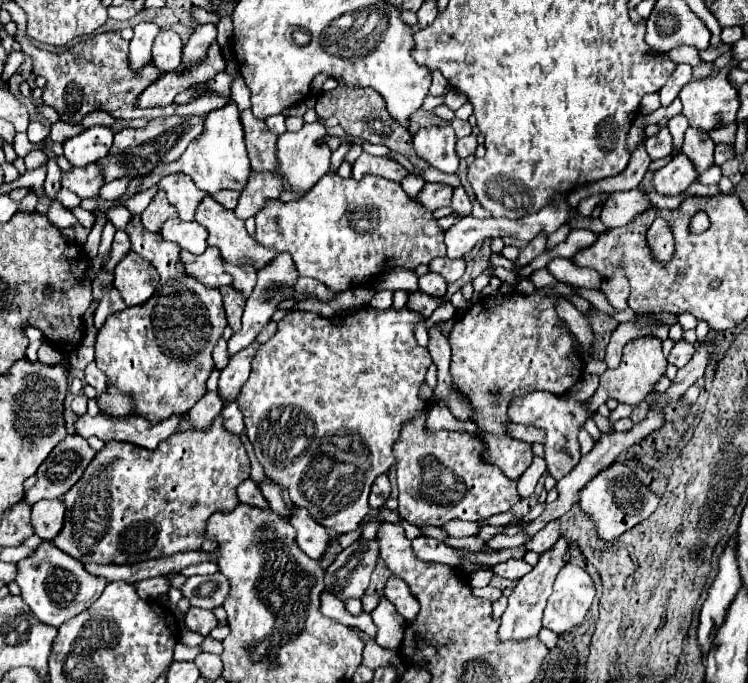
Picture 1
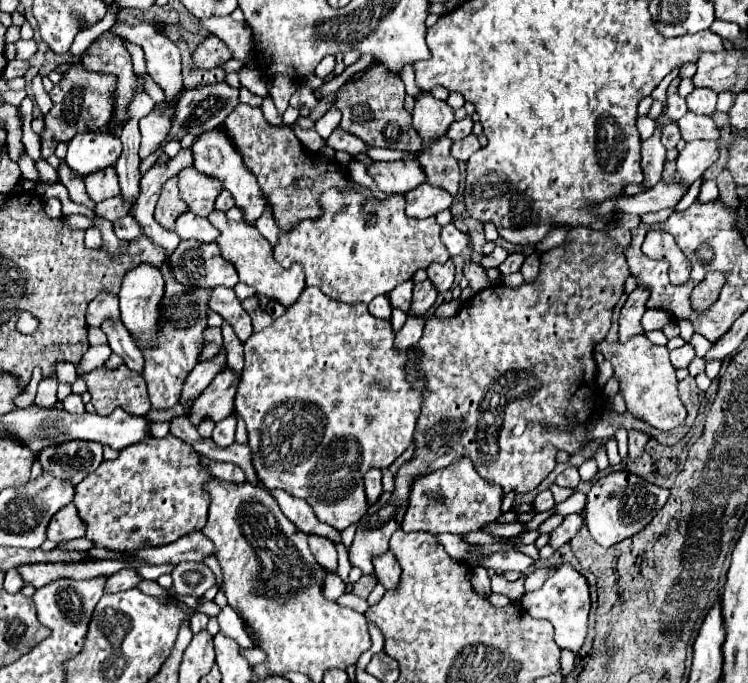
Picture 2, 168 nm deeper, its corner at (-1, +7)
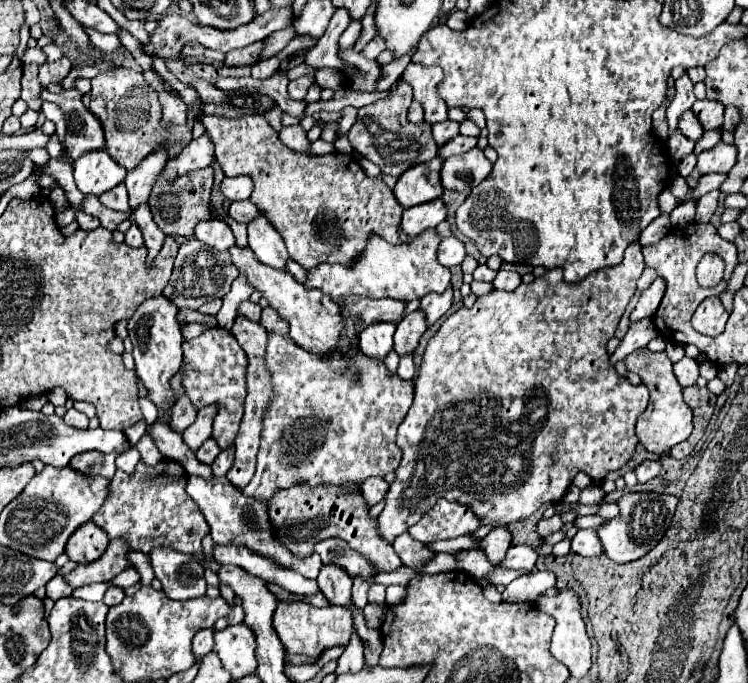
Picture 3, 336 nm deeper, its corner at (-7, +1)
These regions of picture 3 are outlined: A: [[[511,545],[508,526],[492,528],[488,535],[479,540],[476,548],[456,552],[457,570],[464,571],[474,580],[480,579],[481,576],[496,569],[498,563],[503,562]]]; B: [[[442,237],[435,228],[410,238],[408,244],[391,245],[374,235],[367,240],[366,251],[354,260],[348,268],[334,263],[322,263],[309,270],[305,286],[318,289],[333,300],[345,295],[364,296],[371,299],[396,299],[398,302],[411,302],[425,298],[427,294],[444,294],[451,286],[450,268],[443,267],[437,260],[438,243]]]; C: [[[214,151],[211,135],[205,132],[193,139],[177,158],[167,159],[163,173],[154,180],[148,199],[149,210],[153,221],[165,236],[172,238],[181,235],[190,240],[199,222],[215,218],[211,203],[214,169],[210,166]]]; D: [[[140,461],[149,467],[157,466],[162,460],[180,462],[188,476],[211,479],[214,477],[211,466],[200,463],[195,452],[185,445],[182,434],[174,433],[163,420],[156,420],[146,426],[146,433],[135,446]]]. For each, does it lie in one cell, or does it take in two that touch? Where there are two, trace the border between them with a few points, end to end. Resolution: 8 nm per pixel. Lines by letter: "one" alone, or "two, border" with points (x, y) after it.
A: two, border (475, 549), (478, 549), (496, 566)
B: one
C: two, border (210, 166), (185, 171), (171, 179), (162, 173)
D: two, border (146, 431), (155, 445), (164, 458)

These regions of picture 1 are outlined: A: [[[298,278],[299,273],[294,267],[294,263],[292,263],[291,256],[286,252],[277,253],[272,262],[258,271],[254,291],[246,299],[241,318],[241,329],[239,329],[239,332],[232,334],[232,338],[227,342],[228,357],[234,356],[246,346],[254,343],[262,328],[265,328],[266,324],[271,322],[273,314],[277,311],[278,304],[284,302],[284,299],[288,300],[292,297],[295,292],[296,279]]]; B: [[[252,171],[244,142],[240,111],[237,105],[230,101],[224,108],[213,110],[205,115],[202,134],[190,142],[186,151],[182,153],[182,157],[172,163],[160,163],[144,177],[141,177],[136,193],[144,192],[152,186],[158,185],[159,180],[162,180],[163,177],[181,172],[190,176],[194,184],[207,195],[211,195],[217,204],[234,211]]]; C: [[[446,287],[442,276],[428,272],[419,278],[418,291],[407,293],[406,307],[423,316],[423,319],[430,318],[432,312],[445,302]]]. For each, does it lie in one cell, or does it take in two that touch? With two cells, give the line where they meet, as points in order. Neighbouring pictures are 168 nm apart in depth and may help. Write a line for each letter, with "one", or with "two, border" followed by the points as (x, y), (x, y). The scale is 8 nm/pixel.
A: one
B: two, border (240, 193), (234, 189), (220, 189), (211, 195)
C: two, border (418, 291), (430, 295), (442, 298)

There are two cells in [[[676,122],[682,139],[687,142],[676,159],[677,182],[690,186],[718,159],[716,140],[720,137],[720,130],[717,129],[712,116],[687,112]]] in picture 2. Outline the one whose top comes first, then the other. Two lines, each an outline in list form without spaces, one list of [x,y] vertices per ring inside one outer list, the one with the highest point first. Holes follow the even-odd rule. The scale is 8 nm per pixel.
[[[687,112],[683,118],[678,119],[682,139],[687,143],[695,141],[716,141],[720,136],[712,116],[700,116]]]
[[[695,141],[686,143],[676,159],[677,182],[690,186],[703,176],[708,167],[716,162],[719,156],[716,141]]]

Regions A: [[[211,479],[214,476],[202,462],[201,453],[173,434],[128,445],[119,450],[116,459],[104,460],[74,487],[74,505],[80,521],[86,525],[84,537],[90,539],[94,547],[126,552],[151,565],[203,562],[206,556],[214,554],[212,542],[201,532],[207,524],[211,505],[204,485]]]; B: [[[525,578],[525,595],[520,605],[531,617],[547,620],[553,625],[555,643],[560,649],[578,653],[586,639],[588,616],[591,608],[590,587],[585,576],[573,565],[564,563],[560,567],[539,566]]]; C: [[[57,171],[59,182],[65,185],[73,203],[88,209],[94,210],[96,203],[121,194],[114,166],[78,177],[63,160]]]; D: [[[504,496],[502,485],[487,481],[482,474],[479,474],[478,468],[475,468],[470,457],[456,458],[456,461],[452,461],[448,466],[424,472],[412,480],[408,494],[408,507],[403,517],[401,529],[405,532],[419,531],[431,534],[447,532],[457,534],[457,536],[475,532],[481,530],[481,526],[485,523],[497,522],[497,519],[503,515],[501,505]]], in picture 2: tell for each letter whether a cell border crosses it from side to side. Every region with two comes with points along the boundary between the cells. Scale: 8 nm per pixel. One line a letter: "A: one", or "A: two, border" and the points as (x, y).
A: two, border (200, 532), (181, 534), (167, 544), (140, 548), (129, 553)
B: two, border (554, 568), (540, 588), (525, 594)
C: two, border (82, 176), (81, 179), (86, 194), (95, 203)
D: one

